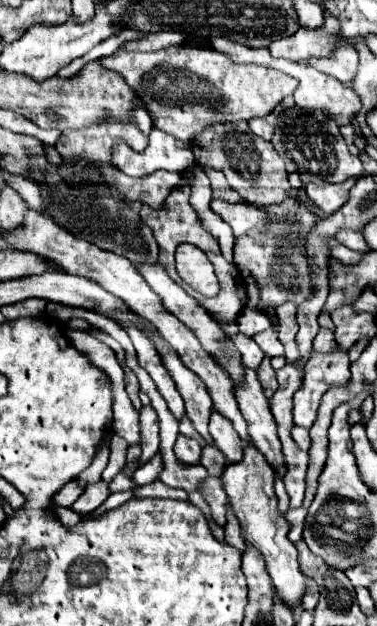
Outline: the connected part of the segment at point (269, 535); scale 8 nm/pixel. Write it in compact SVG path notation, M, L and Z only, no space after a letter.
M245 446L245 458L239 464L227 464L225 472L221 474L221 482L225 484L229 506L233 508L235 516L241 522L241 532L245 542L257 548L265 556L265 566L275 584L277 596L289 608L297 608L305 592L305 578L297 564L297 548L287 538L291 524L287 522L285 514L279 512L279 506L277 506L277 496L273 490L275 470L269 466L265 456L257 452L255 446Z

